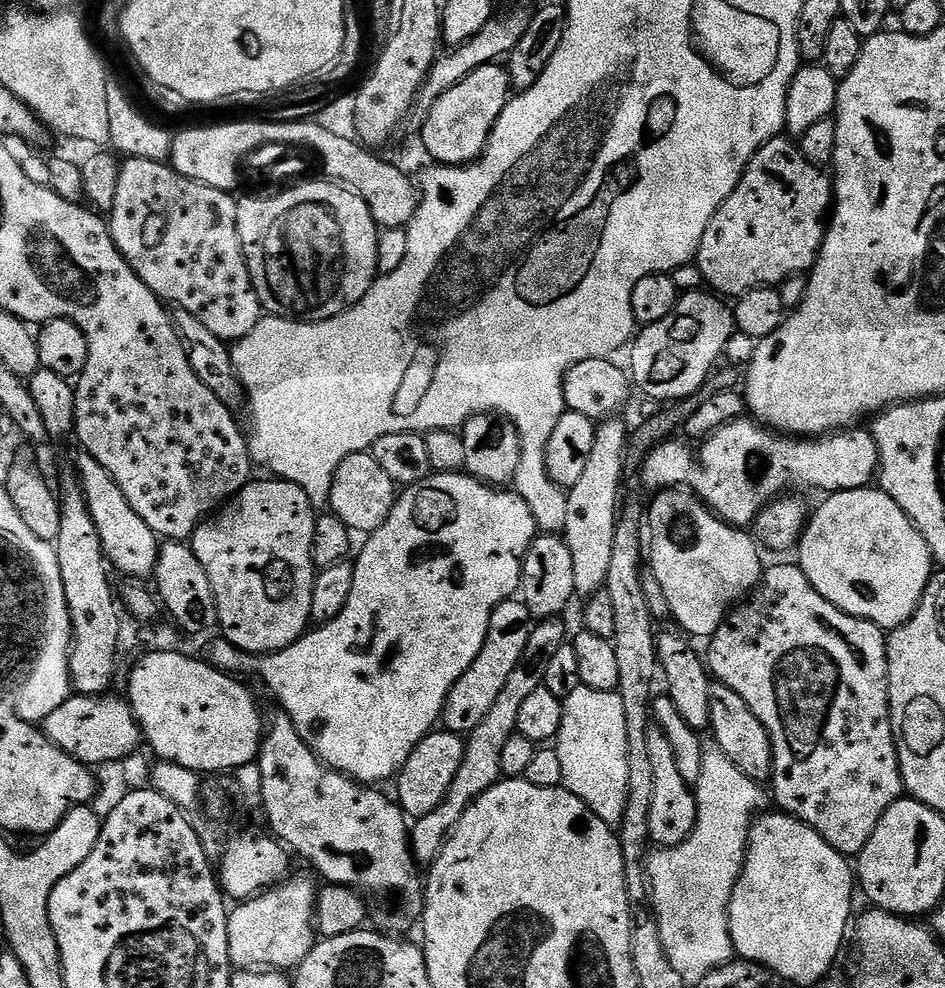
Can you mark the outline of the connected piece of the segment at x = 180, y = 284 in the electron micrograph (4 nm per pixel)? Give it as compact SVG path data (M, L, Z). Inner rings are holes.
M128 158L120 165L118 194L110 213L110 227L118 250L150 291L169 305L190 310L190 314L218 334L220 340L241 340L258 326L262 309L252 285L248 263L244 260L242 238L238 234L238 200L233 193L194 182L173 172L167 163Z

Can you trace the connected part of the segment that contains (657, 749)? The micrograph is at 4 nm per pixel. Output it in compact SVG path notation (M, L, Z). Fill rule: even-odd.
M657 726L649 727L646 747L650 754L650 763L654 769L654 806L648 819L648 833L653 845L660 848L676 848L684 844L692 835L696 825L698 796L682 778L675 762L674 749L663 730Z

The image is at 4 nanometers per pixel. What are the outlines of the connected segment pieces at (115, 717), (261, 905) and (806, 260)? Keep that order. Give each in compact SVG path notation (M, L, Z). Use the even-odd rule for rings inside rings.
M79 694L69 695L68 699L58 706L42 722L42 731L47 736L48 741L54 746L58 746L66 754L70 754L78 762L89 766L96 764L119 765L128 756L137 755L139 744L142 744L142 733L140 723L136 721L136 716L132 713L132 706L123 695L112 696L113 694L101 694L98 696L82 696Z
M293 875L291 878L285 879L274 887L268 888L266 891L260 893L258 896L252 897L237 903L235 907L228 913L228 953L232 959L232 967L236 970L295 970L299 968L300 964L306 958L306 954L310 954L310 950L318 942L318 933L314 923L316 918L316 897L318 895L317 885L312 885L310 881L304 876Z
M783 135L757 150L730 198L710 218L694 257L713 293L739 298L743 292L811 273L834 208L834 180L824 172L805 156L795 139Z

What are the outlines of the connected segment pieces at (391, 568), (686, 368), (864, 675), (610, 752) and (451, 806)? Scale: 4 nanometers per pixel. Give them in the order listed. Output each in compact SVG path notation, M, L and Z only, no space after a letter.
M467 471L433 472L422 482L407 485L397 495L396 504L390 510L390 518L386 518L386 522L382 522L378 530L370 533L365 539L368 541L361 548L359 545L358 555L354 560L354 586L338 618L305 631L304 635L290 646L271 654L253 655L234 646L229 640L216 638L208 648L206 659L219 672L229 674L241 674L240 672L248 672L253 668L257 678L276 695L279 707L292 720L301 738L328 767L338 769L345 776L351 776L365 786L380 786L383 780L391 781L399 773L406 758L410 758L414 746L418 746L418 742L422 742L422 738L437 727L438 721L444 715L444 703L454 682L458 682L458 678L462 678L462 674L470 670L474 658L478 658L486 642L486 634L490 630L490 614L494 614L494 610L503 600L513 599L517 595L520 575L524 569L524 556L537 535L538 521L534 518L530 506L526 506L526 502L516 491L483 484L469 476Z
M708 290L698 292L686 292L676 301L674 310L662 322L643 325L638 335L631 341L632 368L630 367L630 380L633 385L641 388L643 395L650 399L658 399L663 402L669 400L684 400L692 396L708 380L712 367L724 355L726 342L730 342L733 332L736 331L736 318L731 307L724 304L725 301L719 295Z
M792 562L792 564L776 564L773 568L765 567L760 583L752 589L743 603L729 611L707 644L706 663L709 673L719 683L730 686L734 694L739 694L746 702L746 706L750 706L750 710L758 714L758 722L762 722L762 726L766 726L770 734L774 754L770 788L773 788L771 791L774 793L775 803L777 800L780 803L777 805L788 815L796 817L803 824L808 824L823 840L830 842L834 850L849 858L859 857L866 842L870 842L870 834L874 834L882 814L886 814L888 807L905 795L904 779L900 773L900 759L896 753L896 739L892 733L892 719L888 709L888 645L885 629L870 623L869 620L846 614L838 606L826 602L826 598L822 598L822 594L818 594L818 590L810 586L799 563Z
M581 686L562 703L562 726L554 747L562 762L563 787L598 814L602 822L618 826L624 820L630 786L630 766L626 766L626 710L622 710L619 691L603 692Z
M560 618L541 620L533 627L530 642L526 642L526 650L522 650L522 658L518 662L518 666L514 666L514 674L510 674L510 679L506 681L506 687L502 689L502 694L498 694L498 698L494 701L494 706L490 706L486 718L482 718L482 722L478 722L474 731L467 733L462 766L458 766L458 774L454 778L446 798L438 807L430 810L430 814L419 817L411 825L412 854L421 865L430 866L439 858L440 852L444 849L444 843L456 831L456 825L460 823L460 819L466 814L468 807L482 793L500 783L502 779L500 774L502 746L506 746L506 738L510 738L517 732L518 709L522 707L522 702L526 702L527 696L533 690L544 686L546 666L550 666L550 658L554 658L554 654L558 654L558 650L566 642L562 621L563 619Z

